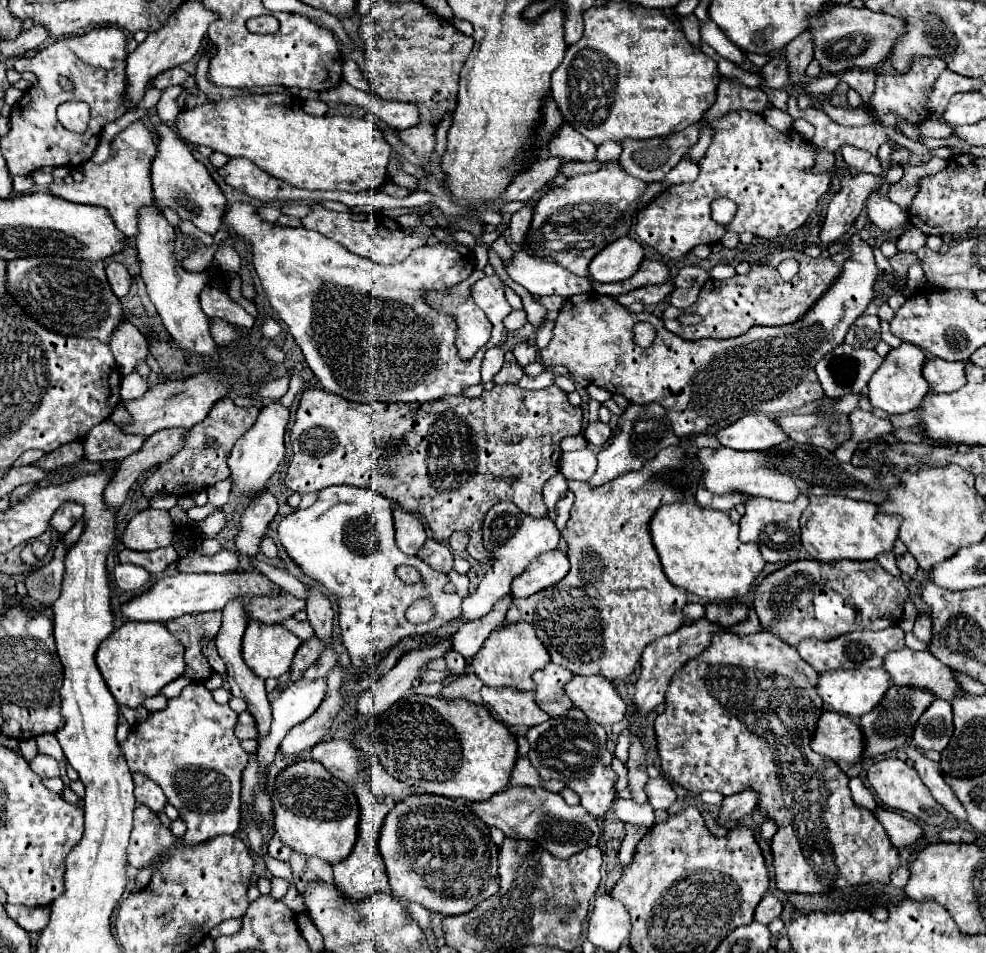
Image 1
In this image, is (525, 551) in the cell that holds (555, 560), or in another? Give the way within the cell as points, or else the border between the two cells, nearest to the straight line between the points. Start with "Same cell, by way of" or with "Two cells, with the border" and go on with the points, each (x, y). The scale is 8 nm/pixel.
Two cells, with the border (511, 593), (513, 580), (519, 574), (522, 574), (525, 568), (539, 554), (557, 549)

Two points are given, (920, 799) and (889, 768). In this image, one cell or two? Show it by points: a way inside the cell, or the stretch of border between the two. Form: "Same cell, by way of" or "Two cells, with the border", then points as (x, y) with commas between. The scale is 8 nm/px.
Same cell, by way of (907, 784)

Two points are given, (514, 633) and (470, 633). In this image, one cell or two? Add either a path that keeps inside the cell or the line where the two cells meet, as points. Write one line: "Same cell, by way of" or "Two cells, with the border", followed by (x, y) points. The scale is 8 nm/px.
Two cells, with the border (469, 660), (477, 655), (477, 652), (484, 646), (485, 640), (505, 624)

